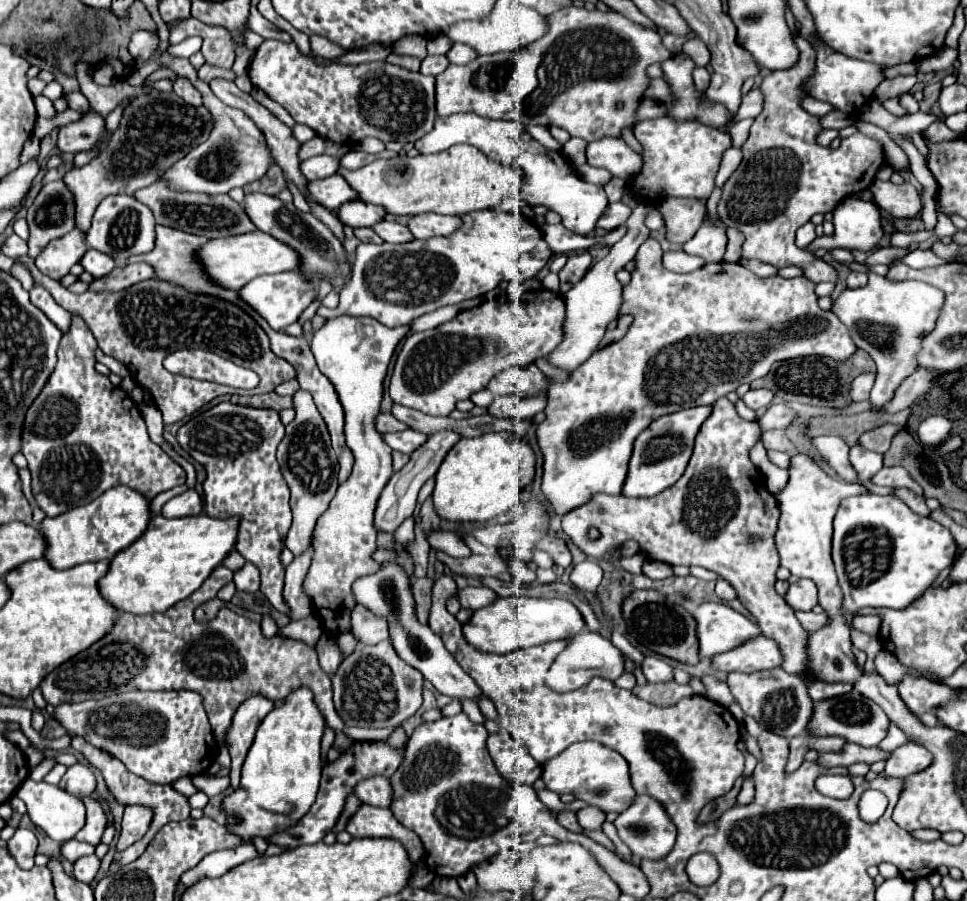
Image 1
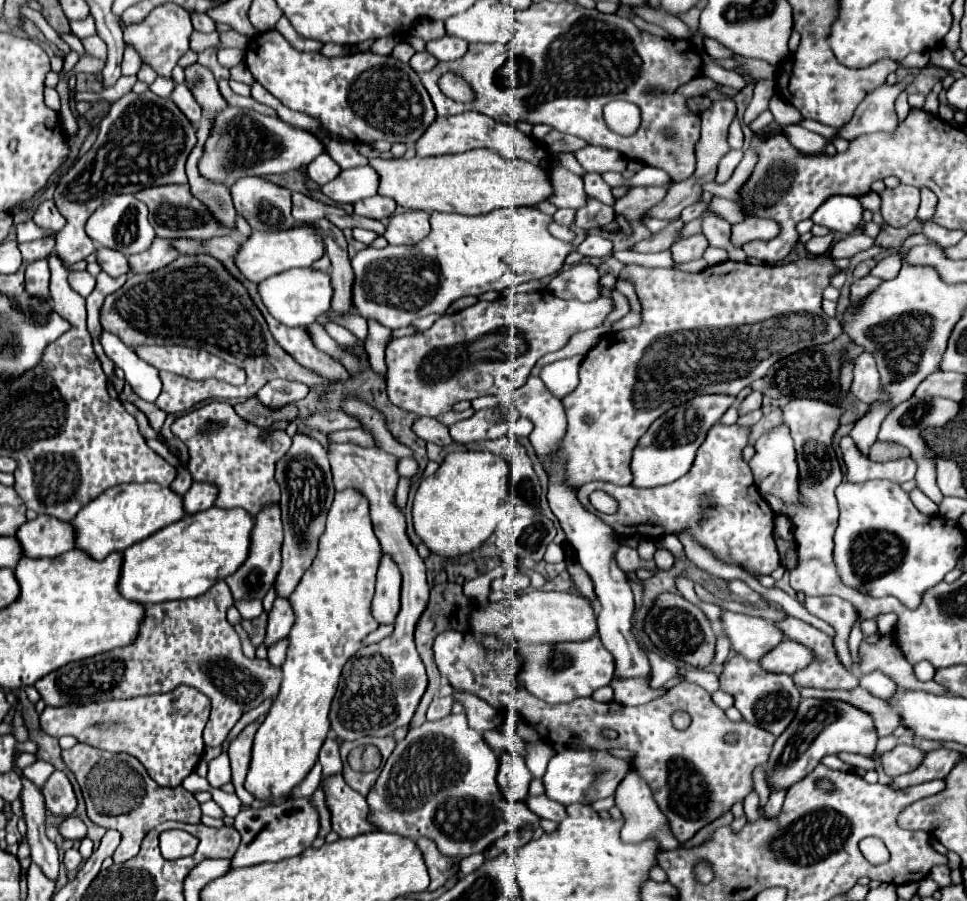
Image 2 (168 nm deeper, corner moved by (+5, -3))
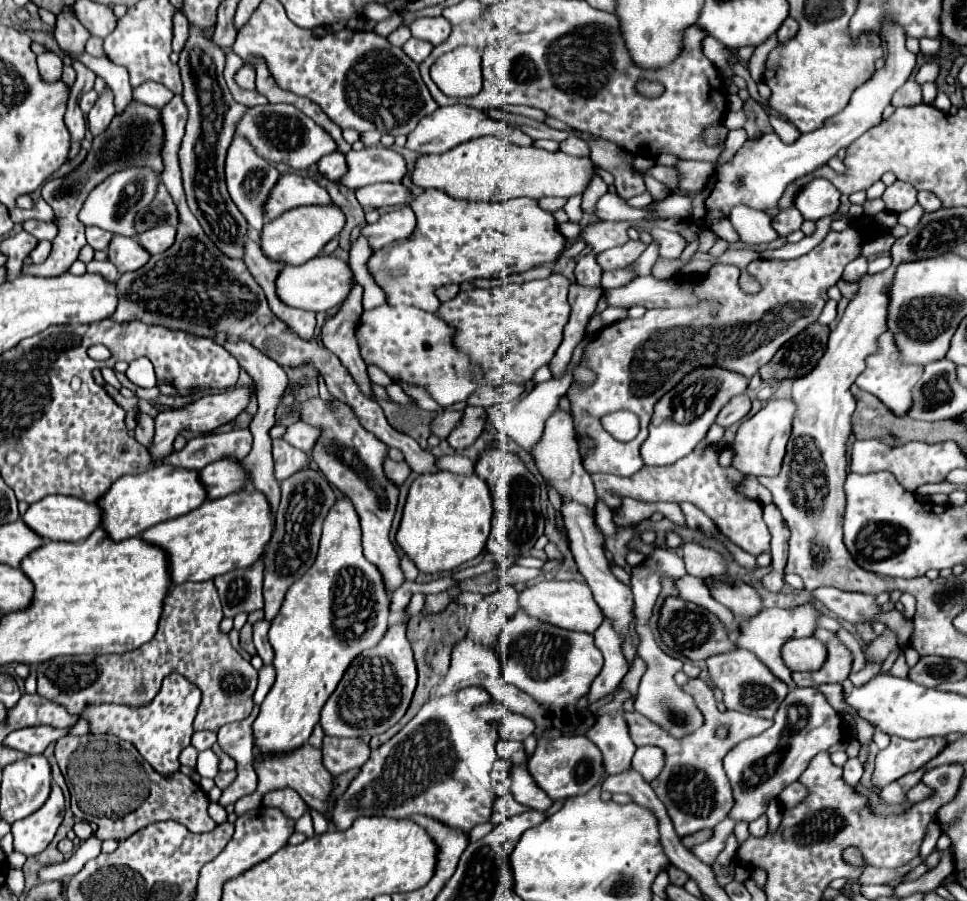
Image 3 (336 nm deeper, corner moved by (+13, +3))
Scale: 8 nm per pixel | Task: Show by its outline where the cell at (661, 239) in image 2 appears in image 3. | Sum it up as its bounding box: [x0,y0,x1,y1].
[597,239,647,271]

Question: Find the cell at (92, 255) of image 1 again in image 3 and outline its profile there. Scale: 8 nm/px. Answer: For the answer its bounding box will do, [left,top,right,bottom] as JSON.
[107,237,149,273]

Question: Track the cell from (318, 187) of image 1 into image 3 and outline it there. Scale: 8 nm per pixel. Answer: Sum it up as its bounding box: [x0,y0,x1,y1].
[337,147,407,189]

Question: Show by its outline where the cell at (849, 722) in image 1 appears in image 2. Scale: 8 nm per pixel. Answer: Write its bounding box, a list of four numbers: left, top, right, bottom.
[765,699,877,789]

